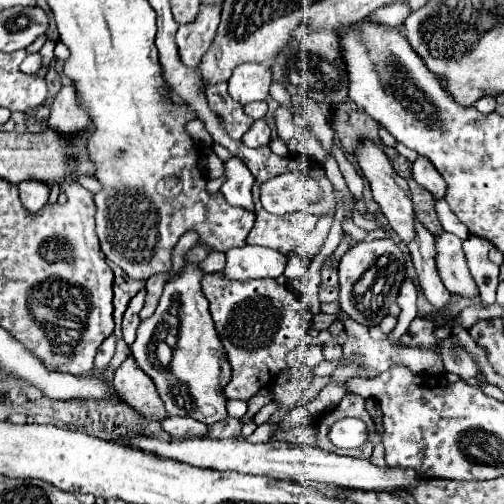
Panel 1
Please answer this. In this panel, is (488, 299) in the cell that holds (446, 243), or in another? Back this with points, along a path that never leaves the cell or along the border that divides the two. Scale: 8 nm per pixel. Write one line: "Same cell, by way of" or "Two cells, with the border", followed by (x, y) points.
Two cells, with the border (462, 240), (462, 249), (464, 255), (466, 256), (467, 268), (470, 269), (471, 276), (474, 278), (475, 284), (477, 285), (479, 301)

